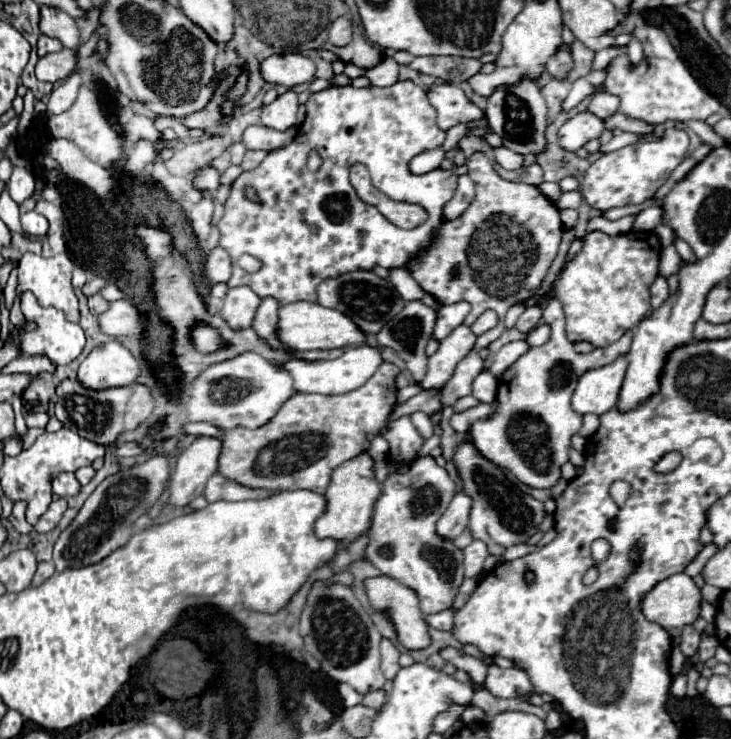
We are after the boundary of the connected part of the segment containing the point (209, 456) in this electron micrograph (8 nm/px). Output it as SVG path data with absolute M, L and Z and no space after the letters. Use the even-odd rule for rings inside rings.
M198 436L180 456L170 478L170 504L186 506L204 492L206 480L218 470L220 436Z

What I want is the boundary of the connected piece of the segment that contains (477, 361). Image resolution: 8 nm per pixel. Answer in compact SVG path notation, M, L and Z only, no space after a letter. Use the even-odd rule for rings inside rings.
M476 152L472 158L468 158L466 162L468 166L468 176L474 180L476 184L476 198L470 204L470 208L456 220L452 222L444 222L432 242L428 246L424 246L420 250L420 254L408 262L408 270L414 276L414 280L420 284L420 288L424 292L428 292L430 296L434 296L438 302L448 302L448 300L466 300L472 304L472 312L466 316L464 324L474 324L476 318L484 312L484 310L494 310L500 318L498 326L488 330L486 334L478 336L476 340L476 348L460 360L460 364L456 366L452 378L442 386L442 404L454 404L456 400L464 398L470 394L472 390L472 380L478 376L478 372L484 368L484 362L480 358L480 350L486 348L490 342L494 342L496 338L500 338L500 334L504 332L504 316L508 312L508 308L516 302L524 302L528 300L536 288L540 286L540 282L544 280L552 260L558 254L558 246L562 240L562 232L564 232L564 224L560 220L560 212L556 208L556 204L552 200L546 200L546 196L530 184L524 182L510 182L504 180L488 162L488 158L482 152ZM454 266L460 266L462 270L462 278L450 278L450 270Z

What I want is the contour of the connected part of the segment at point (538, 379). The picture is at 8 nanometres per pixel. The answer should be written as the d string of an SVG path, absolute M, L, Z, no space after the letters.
M550 298L544 306L542 320L552 328L550 340L538 348L524 352L498 380L498 408L488 420L472 424L472 440L476 450L490 458L496 466L510 470L530 488L552 488L560 478L560 466L568 460L570 438L582 426L582 416L572 410L570 398L578 378L590 370L614 362L630 350L630 330L614 344L596 348L590 354L578 354L566 338L564 311L558 298Z

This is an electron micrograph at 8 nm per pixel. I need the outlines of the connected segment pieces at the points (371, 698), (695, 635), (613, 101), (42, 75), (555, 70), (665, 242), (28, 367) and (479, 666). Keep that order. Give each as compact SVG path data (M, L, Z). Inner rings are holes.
M382 690L370 692L370 694L366 694L366 696L362 698L362 704L368 706L368 708L376 708L376 710L378 710L378 708L384 704L384 698L386 698L386 694L384 694Z
M686 626L686 628L684 628L680 648L682 648L682 652L684 652L688 658L696 656L698 646L700 646L700 636L702 636L702 634L700 634L700 632L698 632L694 626Z
M606 92L594 94L594 98L588 104L588 112L592 112L594 116L598 116L602 120L612 116L616 112L616 108L618 108L618 98L614 98L612 94L606 94Z
M62 48L60 52L46 54L38 60L36 78L54 84L58 80L64 80L74 70L74 66L76 66L76 56L72 54L72 50Z
M558 50L546 64L546 70L554 76L554 78L566 78L566 74L572 68L572 56L568 50Z
M658 224L658 226L654 228L654 232L656 232L656 236L660 238L660 244L662 244L662 246L670 246L670 244L674 242L674 232L672 232L666 224Z
M16 358L14 362L6 364L2 368L4 374L14 372L28 372L28 374L40 374L40 372L54 372L54 364L46 362L46 358Z
M444 648L440 650L440 656L454 664L456 668L464 670L468 676L470 676L470 682L474 688L482 688L484 686L484 680L486 680L486 674L488 674L488 664L474 658L474 656L468 656L464 654L462 650L456 650L456 648Z

